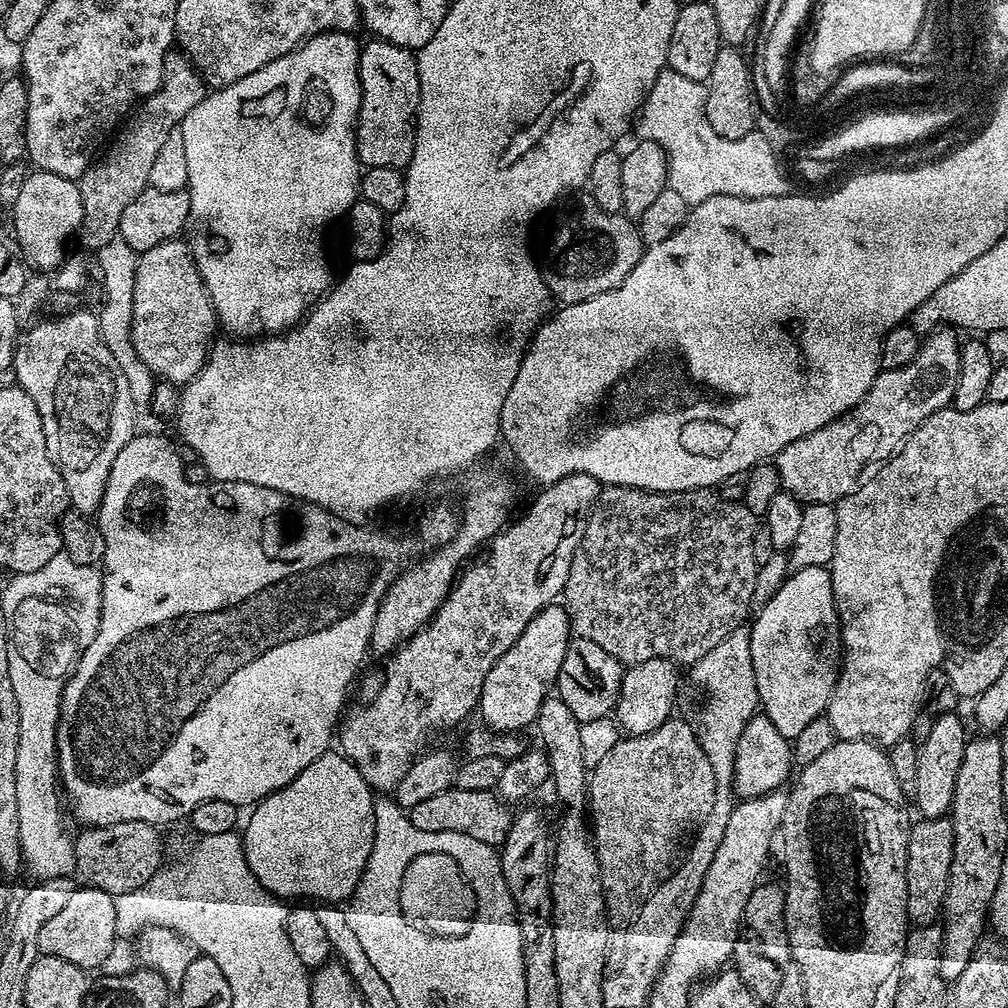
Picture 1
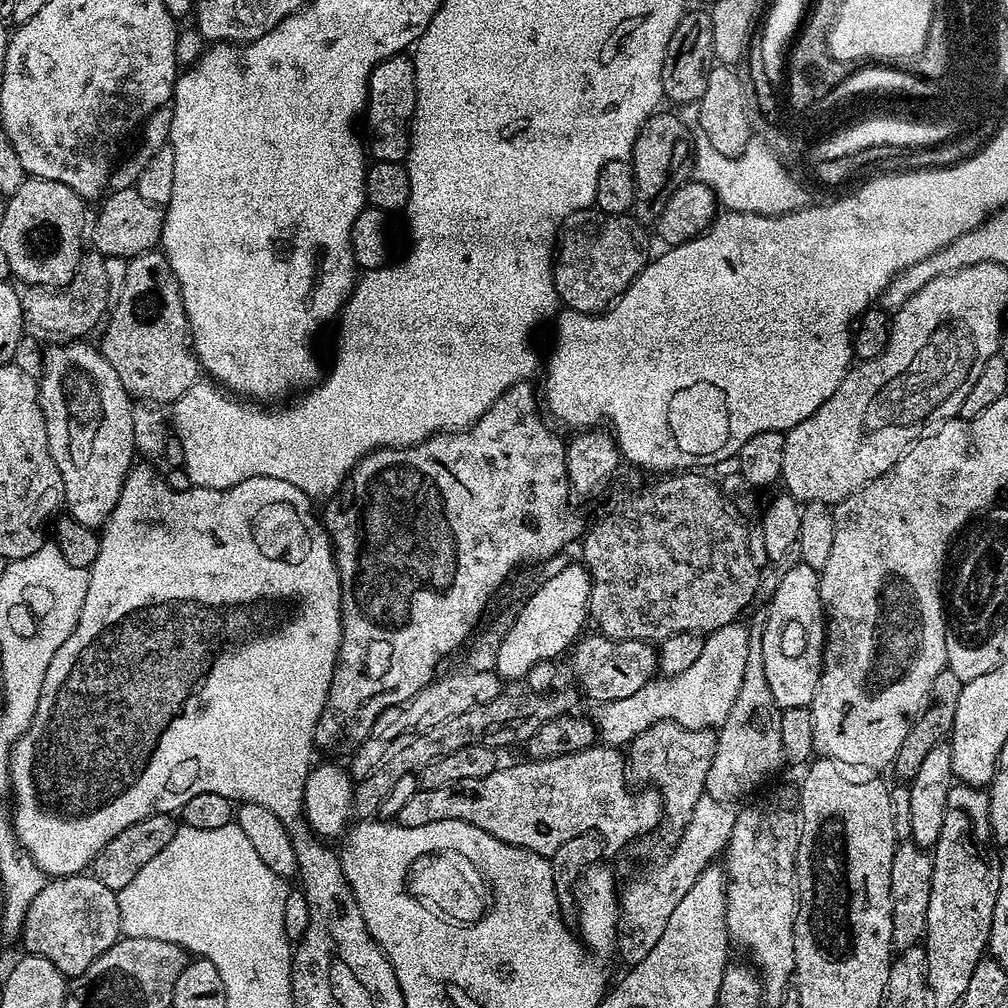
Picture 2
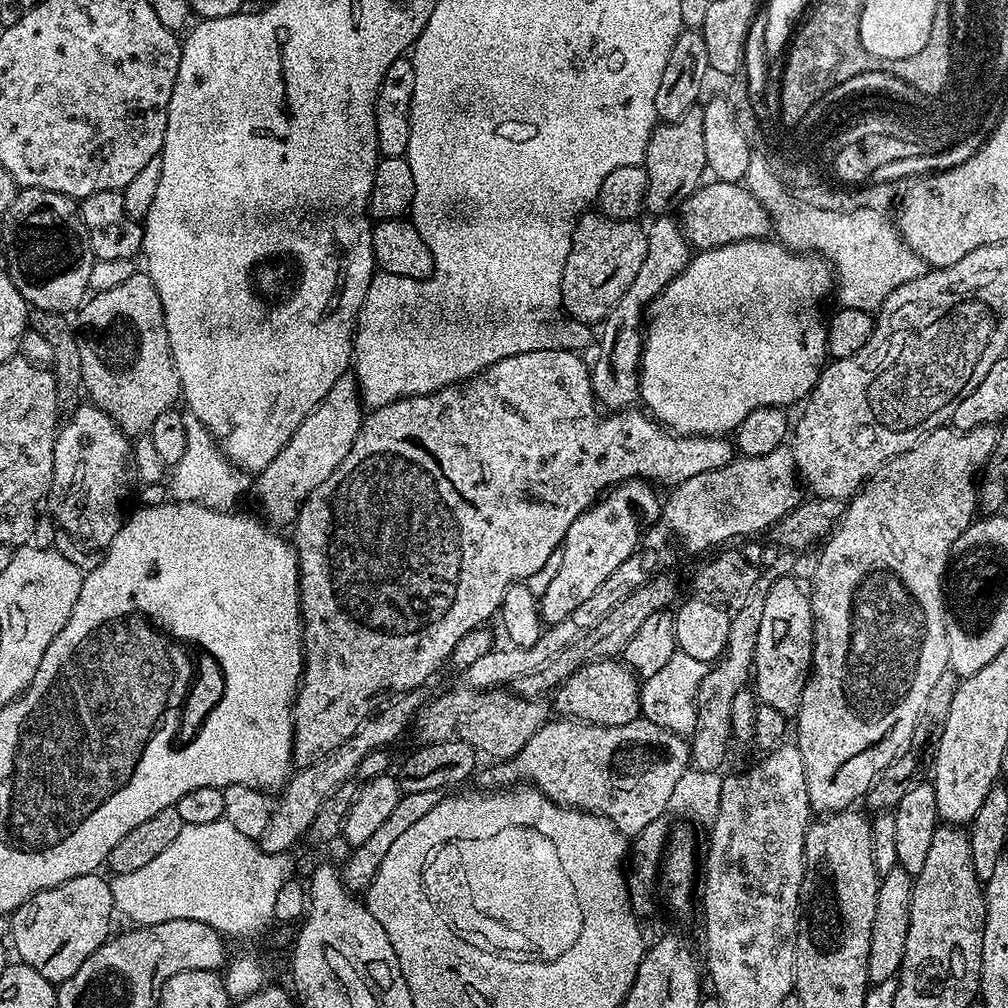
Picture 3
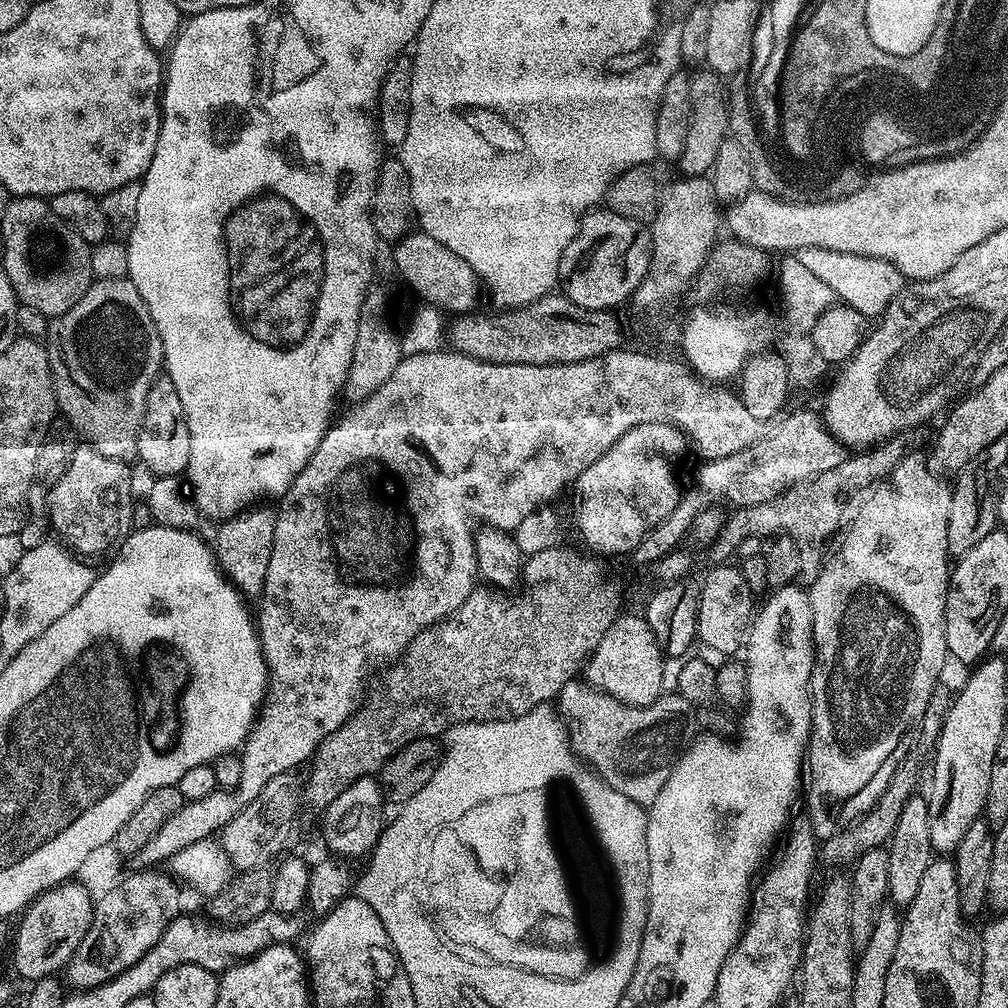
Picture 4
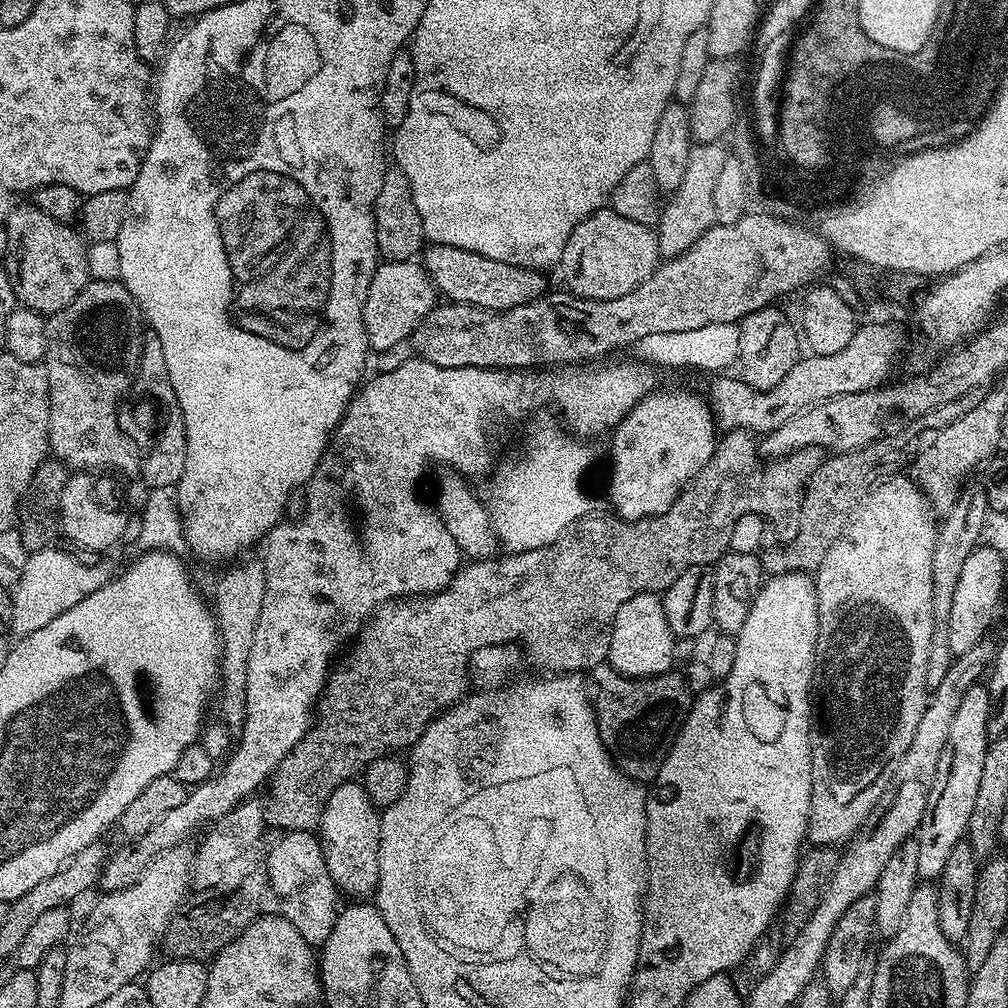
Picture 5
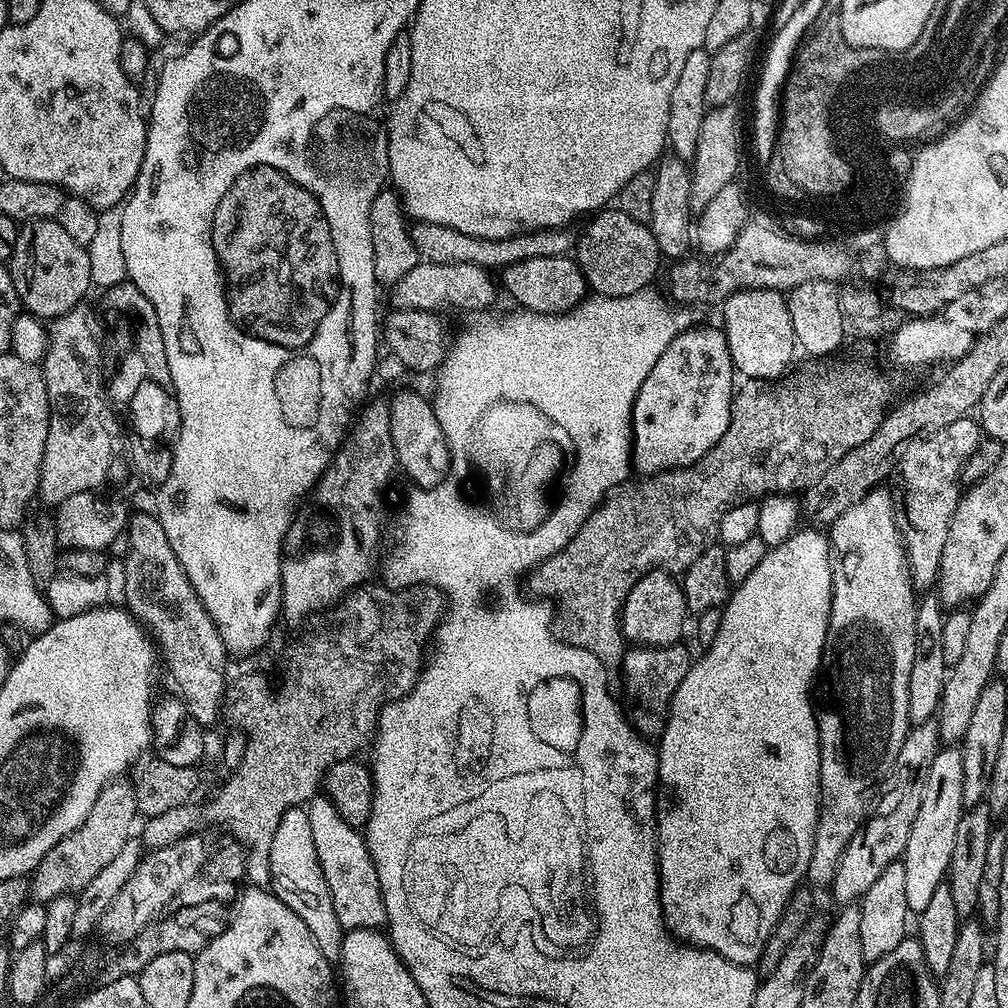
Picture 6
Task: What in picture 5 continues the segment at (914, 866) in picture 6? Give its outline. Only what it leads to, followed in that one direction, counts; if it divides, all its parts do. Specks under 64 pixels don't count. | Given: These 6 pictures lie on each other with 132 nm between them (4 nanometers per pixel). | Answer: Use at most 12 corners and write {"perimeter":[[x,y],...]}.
{"perimeter":[[988,689],[954,713],[918,846],[939,881],[965,839],[990,739]]}

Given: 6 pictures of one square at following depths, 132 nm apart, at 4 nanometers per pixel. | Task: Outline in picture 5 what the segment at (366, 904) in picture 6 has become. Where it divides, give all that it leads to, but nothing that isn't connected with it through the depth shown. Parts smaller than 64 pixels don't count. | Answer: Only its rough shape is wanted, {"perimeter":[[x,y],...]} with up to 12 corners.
{"perimeter":[[347,780],[320,816],[330,878],[348,898],[376,891],[380,812]]}

